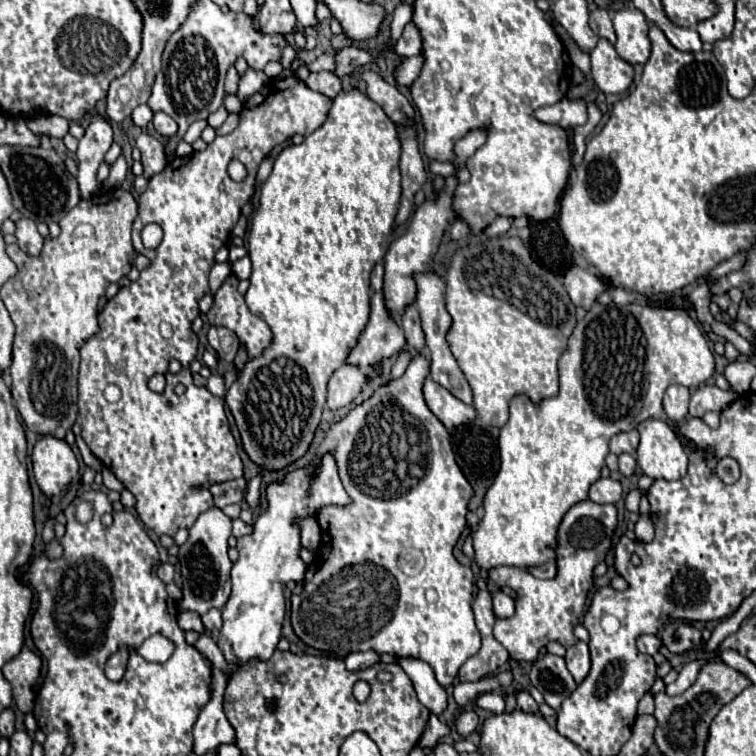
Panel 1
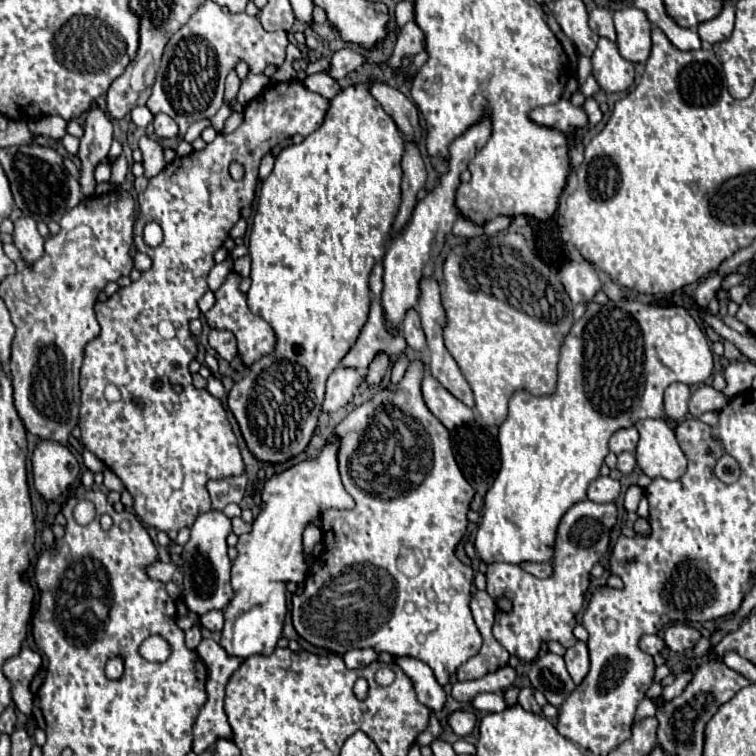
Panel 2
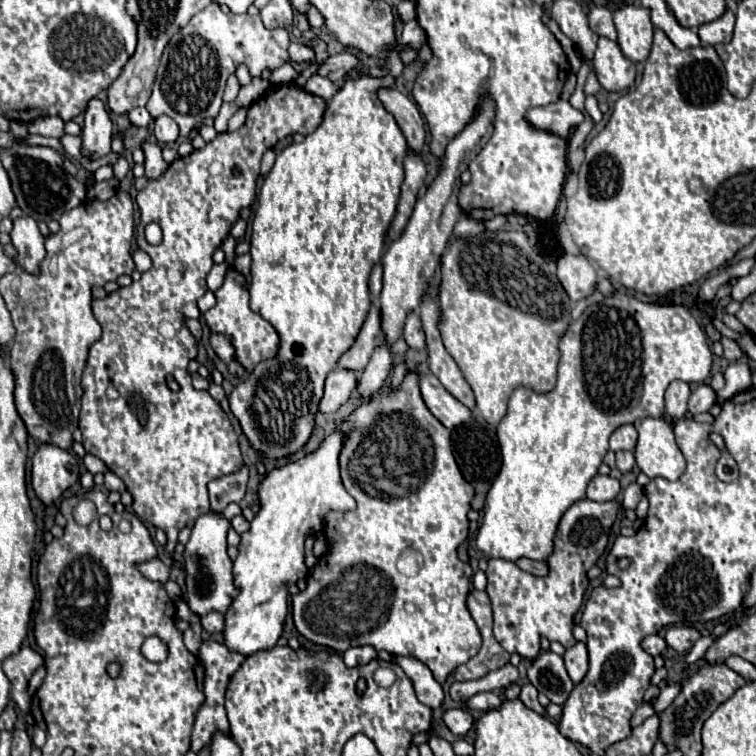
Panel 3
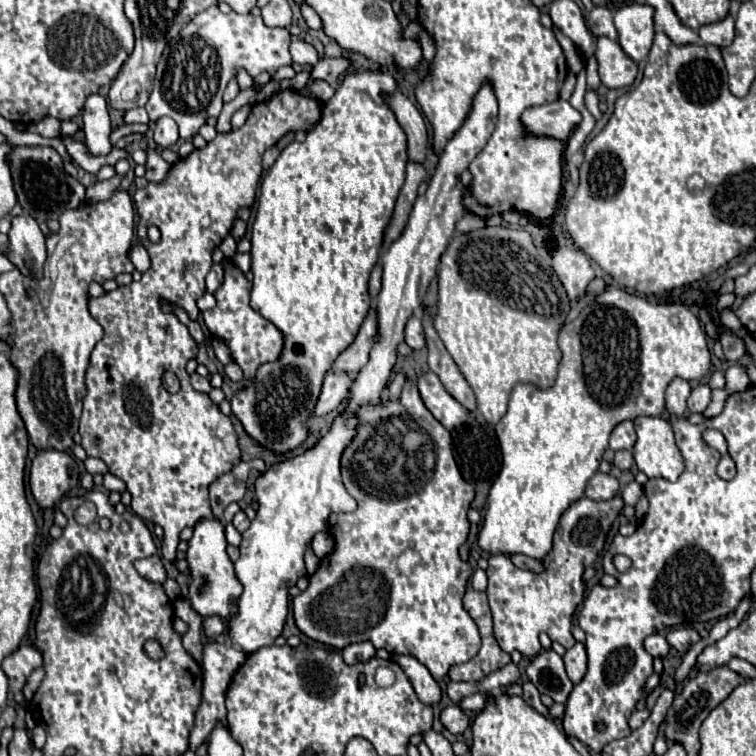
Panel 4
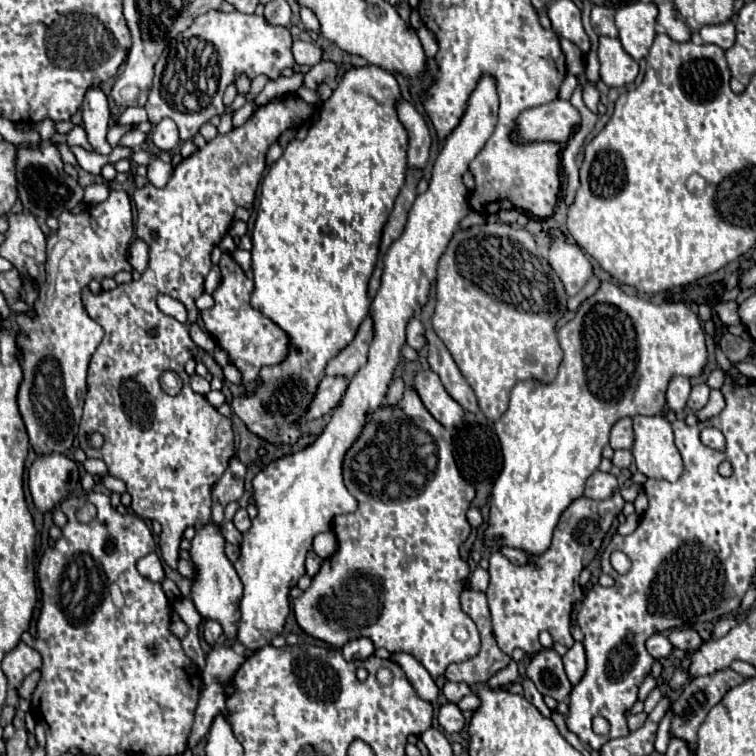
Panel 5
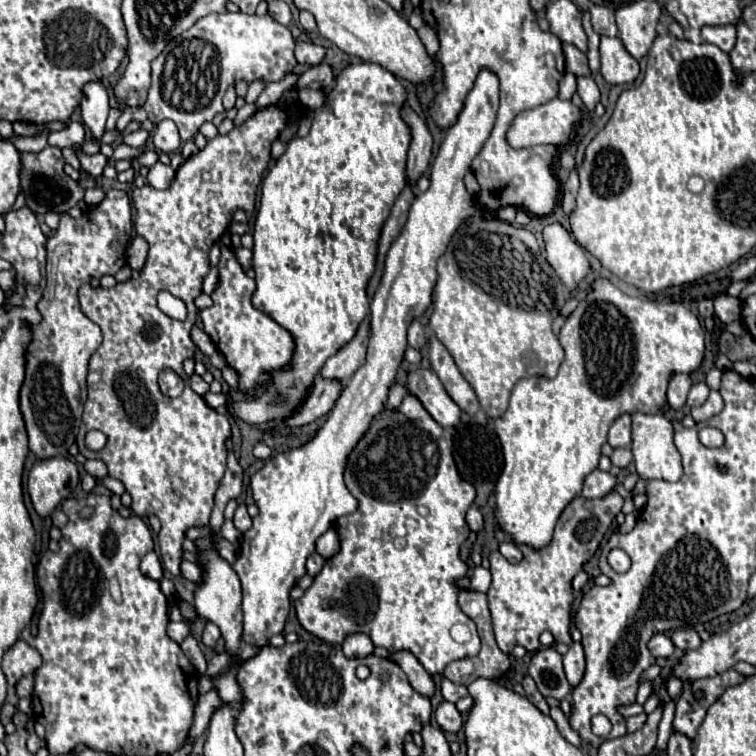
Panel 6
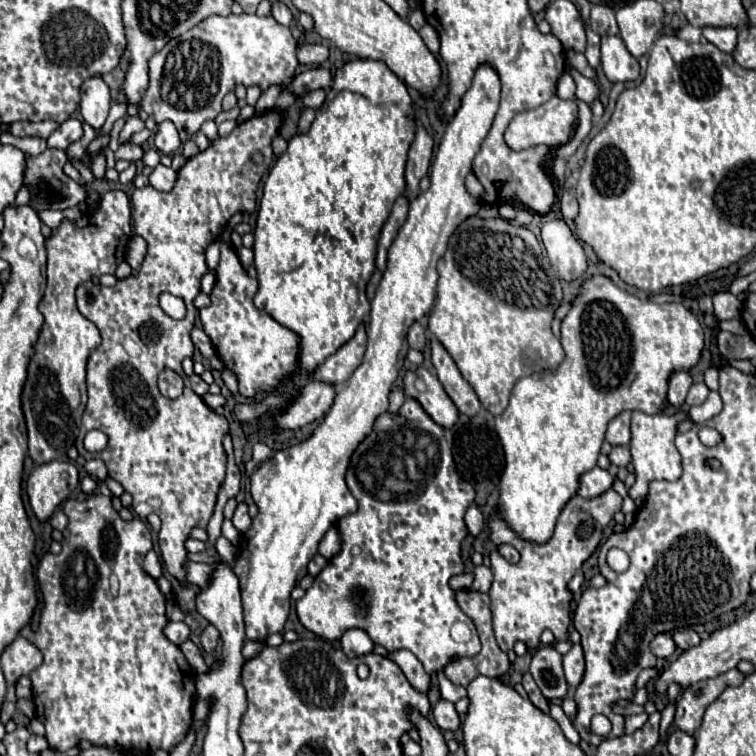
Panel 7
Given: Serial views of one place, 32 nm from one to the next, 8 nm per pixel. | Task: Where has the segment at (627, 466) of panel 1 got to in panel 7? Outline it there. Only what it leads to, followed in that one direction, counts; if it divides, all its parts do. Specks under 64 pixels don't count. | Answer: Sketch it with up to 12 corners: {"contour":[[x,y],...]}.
{"contour":[[612,446],[608,454],[616,466],[626,466],[630,456],[626,446]]}

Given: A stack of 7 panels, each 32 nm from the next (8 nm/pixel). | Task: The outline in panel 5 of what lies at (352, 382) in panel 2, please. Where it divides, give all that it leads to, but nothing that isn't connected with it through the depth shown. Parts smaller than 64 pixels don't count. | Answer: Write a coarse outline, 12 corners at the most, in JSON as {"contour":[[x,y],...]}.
{"contour":[[324,376],[298,422],[310,422],[334,410],[346,390],[340,376]]}

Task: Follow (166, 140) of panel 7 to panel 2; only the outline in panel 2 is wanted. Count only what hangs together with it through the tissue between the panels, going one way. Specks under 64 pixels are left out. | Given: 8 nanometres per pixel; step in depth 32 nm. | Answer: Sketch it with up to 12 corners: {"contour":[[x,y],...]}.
{"contour":[[154,116],[154,132],[162,140],[178,138],[178,124],[170,116]]}

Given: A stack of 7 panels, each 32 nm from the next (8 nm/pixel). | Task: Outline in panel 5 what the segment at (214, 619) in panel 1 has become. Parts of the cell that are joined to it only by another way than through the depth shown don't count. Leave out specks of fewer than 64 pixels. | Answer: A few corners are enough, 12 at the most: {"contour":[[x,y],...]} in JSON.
{"contour":[[214,620],[204,622],[204,640],[216,644],[222,628]]}

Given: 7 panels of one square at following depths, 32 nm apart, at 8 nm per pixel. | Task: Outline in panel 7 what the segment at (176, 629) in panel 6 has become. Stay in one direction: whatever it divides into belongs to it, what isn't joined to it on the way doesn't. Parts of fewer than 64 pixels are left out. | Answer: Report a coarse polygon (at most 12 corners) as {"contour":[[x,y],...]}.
{"contour":[[168,622],[164,628],[172,644],[180,646],[188,640],[184,622]]}

